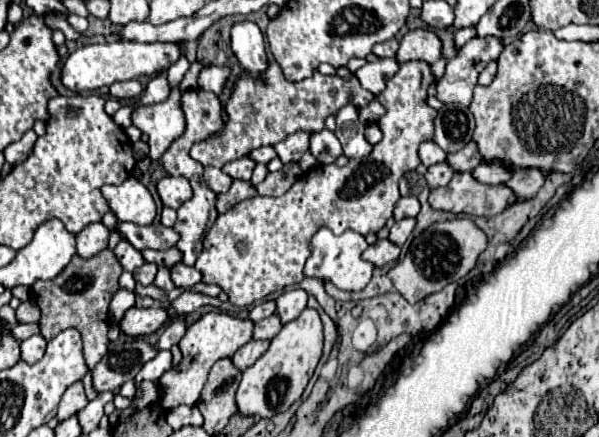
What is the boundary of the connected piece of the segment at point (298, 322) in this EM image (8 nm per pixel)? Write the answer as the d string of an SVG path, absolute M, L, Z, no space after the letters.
M305 308L299 318L285 324L283 330L271 340L269 350L243 372L243 380L237 390L237 408L245 416L271 418L285 412L295 400L301 398L309 378L315 372L323 352L323 324L313 308Z

